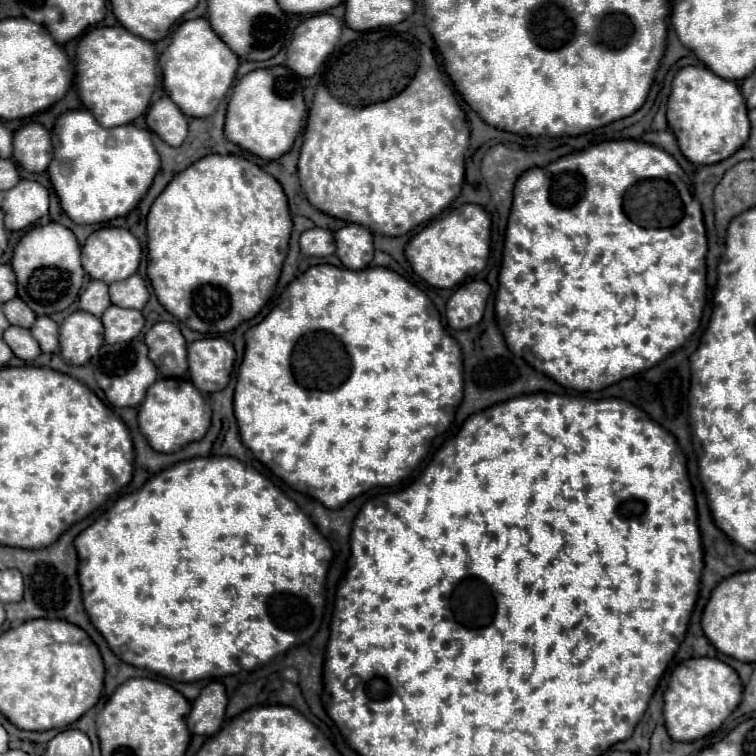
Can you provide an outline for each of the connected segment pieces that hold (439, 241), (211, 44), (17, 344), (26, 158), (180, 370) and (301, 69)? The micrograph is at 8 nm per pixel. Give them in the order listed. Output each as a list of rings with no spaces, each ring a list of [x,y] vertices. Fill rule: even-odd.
[[[465,204],[457,212],[443,214],[413,236],[405,248],[405,256],[427,284],[435,288],[453,288],[486,267],[490,253],[490,228],[490,217],[481,206]]]
[[[195,18],[183,22],[171,38],[171,44],[161,54],[161,68],[163,68],[163,86],[171,100],[175,100],[177,108],[185,116],[205,118],[213,114],[219,102],[225,98],[229,86],[233,84],[235,72],[239,66],[239,58],[215,36],[213,28],[207,24],[205,18]]]
[[[9,326],[7,332],[3,334],[3,340],[13,350],[13,354],[21,360],[35,360],[41,354],[37,340],[31,336],[31,332],[27,328]]]
[[[25,124],[13,136],[13,158],[29,172],[45,172],[53,156],[49,132],[37,124]]]
[[[157,322],[145,334],[149,356],[161,376],[183,378],[187,374],[187,348],[185,338],[177,324]]]
[[[317,14],[303,20],[287,48],[287,68],[311,78],[333,52],[341,36],[341,22],[331,14]]]

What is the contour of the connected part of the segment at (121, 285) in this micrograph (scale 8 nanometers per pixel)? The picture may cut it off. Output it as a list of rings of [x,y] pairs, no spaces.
[[[133,274],[127,280],[113,282],[109,286],[111,304],[119,304],[121,308],[135,308],[143,310],[143,306],[149,300],[149,290],[145,286],[145,280],[139,274]]]

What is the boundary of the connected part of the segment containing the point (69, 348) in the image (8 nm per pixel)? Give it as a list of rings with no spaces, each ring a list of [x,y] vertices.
[[[77,310],[59,328],[61,356],[71,366],[87,364],[103,344],[103,324],[89,312]]]

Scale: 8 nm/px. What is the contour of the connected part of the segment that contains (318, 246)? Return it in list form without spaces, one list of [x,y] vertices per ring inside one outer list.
[[[311,228],[301,234],[299,238],[301,252],[305,256],[331,256],[335,252],[335,240],[331,230],[325,228]]]

